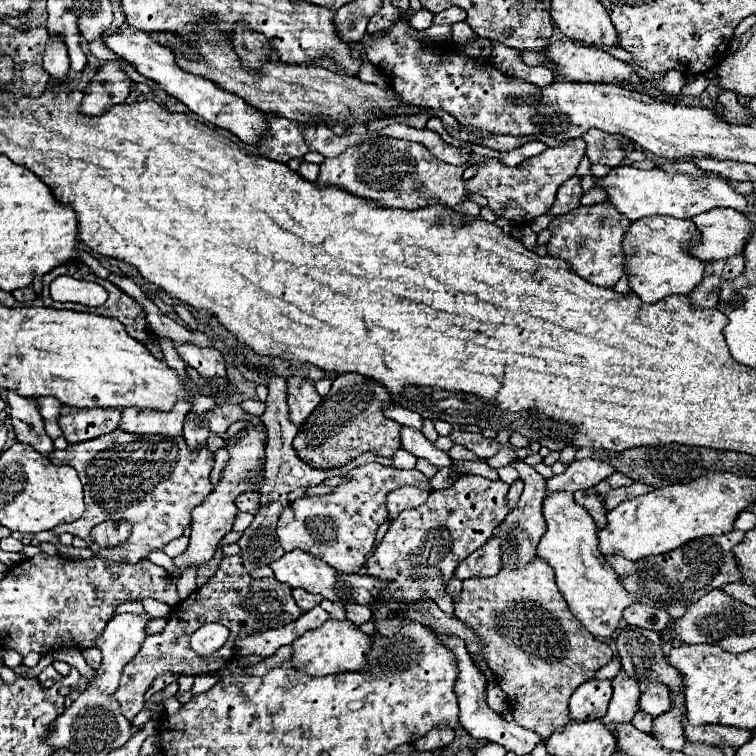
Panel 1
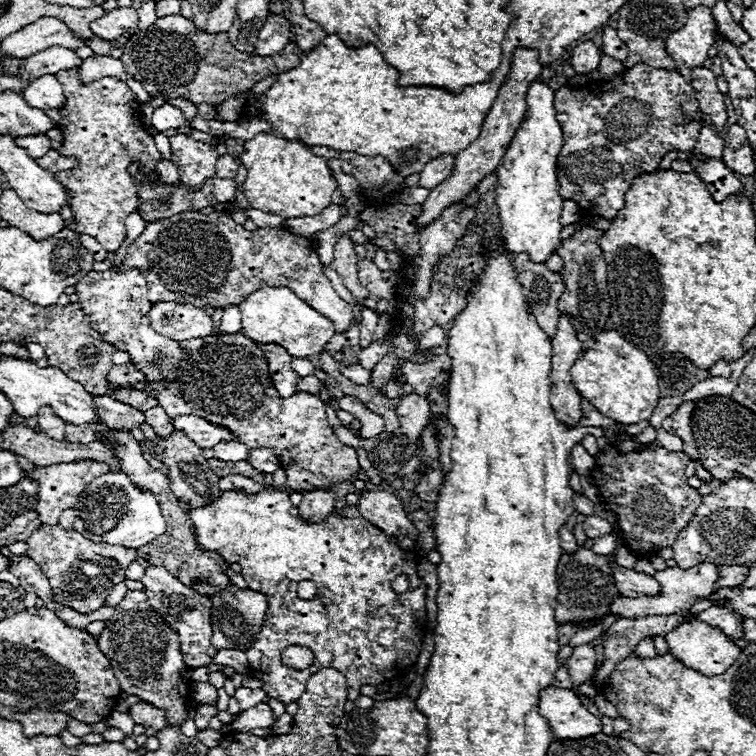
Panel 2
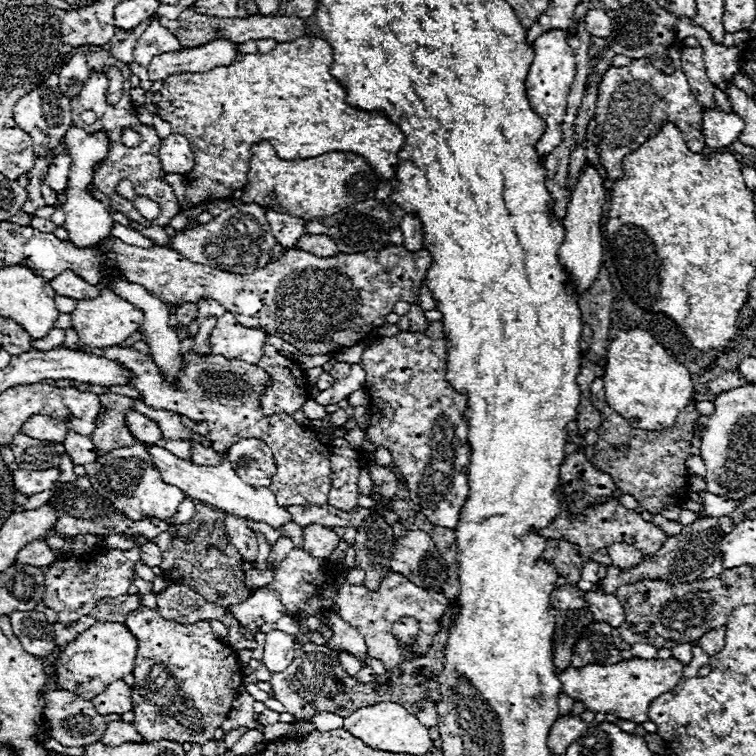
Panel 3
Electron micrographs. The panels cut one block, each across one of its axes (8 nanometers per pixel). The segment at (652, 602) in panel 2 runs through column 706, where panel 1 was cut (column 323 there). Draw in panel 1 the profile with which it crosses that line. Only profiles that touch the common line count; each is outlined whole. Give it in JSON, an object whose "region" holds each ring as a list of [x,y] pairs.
{"region":[[[296,548],[292,552],[286,552],[282,558],[274,560],[270,564],[270,568],[274,570],[276,580],[286,582],[292,588],[302,588],[312,594],[322,594],[328,600],[348,604],[334,590],[336,570],[304,550]]]}

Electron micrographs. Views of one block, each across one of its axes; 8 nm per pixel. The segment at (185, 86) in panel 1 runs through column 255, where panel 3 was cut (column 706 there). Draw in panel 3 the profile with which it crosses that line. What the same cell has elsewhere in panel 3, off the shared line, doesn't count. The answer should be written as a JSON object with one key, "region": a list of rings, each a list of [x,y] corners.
{"region":[[[718,106],[704,108],[702,134],[704,134],[706,146],[710,146],[710,148],[730,146],[742,132],[742,128],[744,128],[744,122],[734,112],[730,112],[730,114],[722,112]]]}

